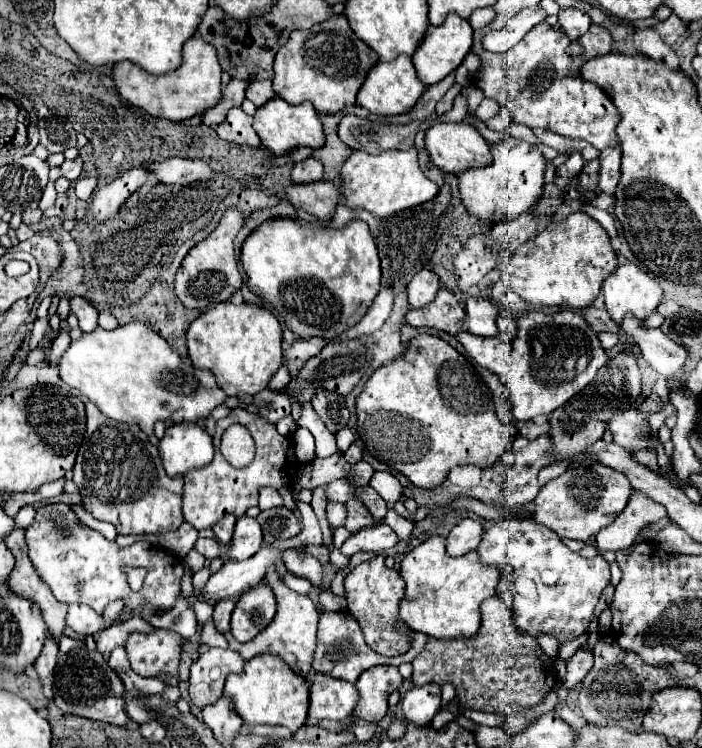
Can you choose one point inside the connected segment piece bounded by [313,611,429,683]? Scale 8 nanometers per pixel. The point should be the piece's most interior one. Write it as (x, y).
(341, 652)

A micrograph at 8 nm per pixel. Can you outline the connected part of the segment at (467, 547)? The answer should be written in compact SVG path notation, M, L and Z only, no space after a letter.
M471 517L459 521L447 535L447 553L465 555L469 551L475 551L477 545L481 543L481 533L483 533L483 527L479 521Z

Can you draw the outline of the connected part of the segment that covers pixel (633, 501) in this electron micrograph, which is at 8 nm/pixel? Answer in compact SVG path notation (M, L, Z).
M641 491L633 493L627 507L621 511L621 515L607 525L605 529L601 529L595 537L595 545L599 549L599 553L603 555L605 551L617 551L617 549L625 549L627 545L633 545L633 541L637 539L639 531L653 523L663 519L665 507L657 505L657 501L649 501L649 497L645 497Z

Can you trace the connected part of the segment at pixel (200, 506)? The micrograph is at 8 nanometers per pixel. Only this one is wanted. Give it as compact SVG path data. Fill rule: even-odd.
M241 407L231 409L231 413L225 419L217 421L217 431L213 435L213 445L215 445L213 461L209 465L205 465L205 469L193 469L193 471L185 473L183 513L185 513L185 521L189 521L195 529L213 527L223 517L223 513L235 513L237 517L245 515L245 511L249 507L259 505L259 487L271 487L275 491L279 487L291 487L293 475L297 473L297 467L301 467L301 463L299 463L299 459L295 457L295 451L293 451L295 449L293 437L279 435L275 425L269 425L263 417L257 417L255 413L249 415L249 411L245 411ZM233 423L239 423L239 425L247 427L253 441L255 441L255 445L257 445L255 459L245 469L231 467L219 451L221 435Z

